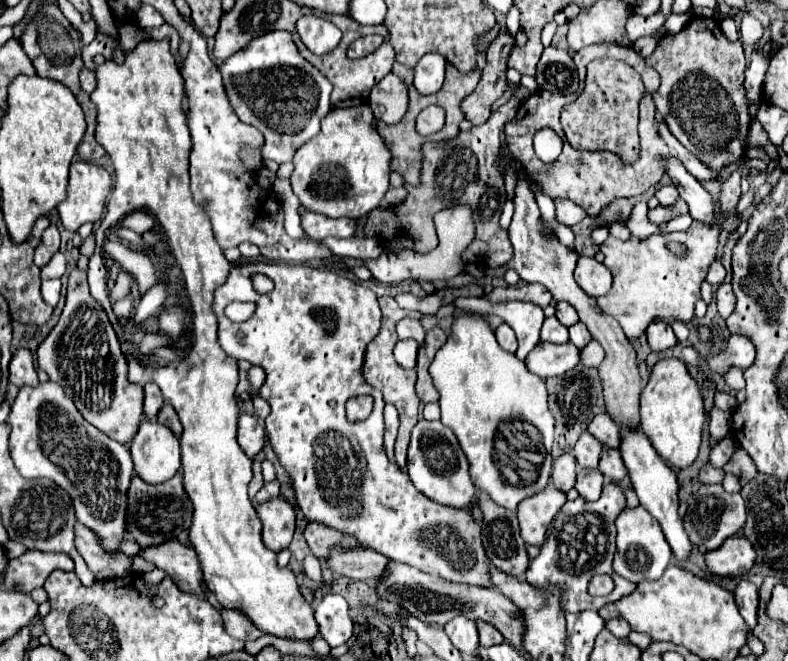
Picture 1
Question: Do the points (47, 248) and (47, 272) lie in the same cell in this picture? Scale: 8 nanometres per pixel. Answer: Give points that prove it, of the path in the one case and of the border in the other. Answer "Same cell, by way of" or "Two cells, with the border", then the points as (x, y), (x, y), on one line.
Two cells, with the border (41, 269), (44, 266), (46, 266), (48, 262), (50, 262), (54, 254), (62, 250)

